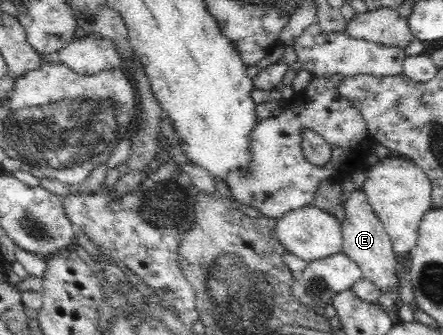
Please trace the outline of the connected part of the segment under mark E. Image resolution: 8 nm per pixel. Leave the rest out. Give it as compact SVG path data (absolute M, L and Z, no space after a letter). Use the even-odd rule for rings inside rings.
M356 187L345 203L345 219L342 224L342 252L361 269L362 278L369 281L381 294L394 292L398 287L398 259L394 254L391 240L385 233L381 220L369 206L362 188Z

